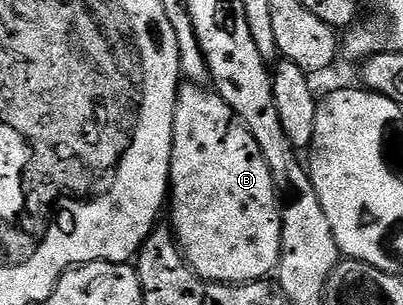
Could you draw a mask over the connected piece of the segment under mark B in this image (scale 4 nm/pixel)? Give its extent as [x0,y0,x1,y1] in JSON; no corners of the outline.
[169,82,281,283]

